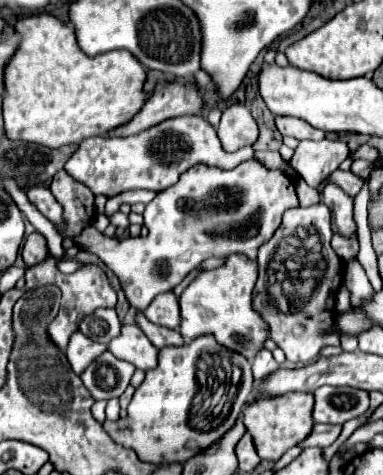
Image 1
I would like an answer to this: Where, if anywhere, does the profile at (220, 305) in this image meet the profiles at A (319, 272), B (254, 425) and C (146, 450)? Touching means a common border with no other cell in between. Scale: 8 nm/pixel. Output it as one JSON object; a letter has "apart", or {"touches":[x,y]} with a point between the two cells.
{"A":{"touches":[251,300]},"B":"apart","C":{"touches":[221,344]}}

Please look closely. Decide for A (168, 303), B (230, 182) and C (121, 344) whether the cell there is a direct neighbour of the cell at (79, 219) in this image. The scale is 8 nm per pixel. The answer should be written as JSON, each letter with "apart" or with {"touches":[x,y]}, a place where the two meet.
{"A":"apart","B":{"touches":[82,230]},"C":"apart"}

